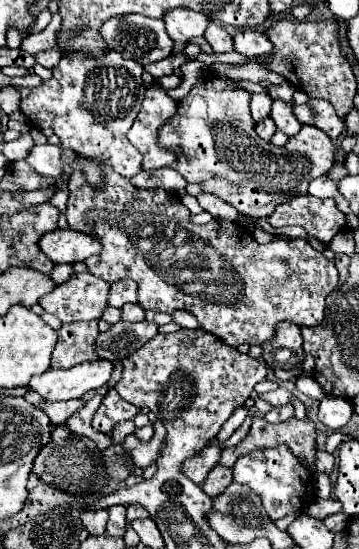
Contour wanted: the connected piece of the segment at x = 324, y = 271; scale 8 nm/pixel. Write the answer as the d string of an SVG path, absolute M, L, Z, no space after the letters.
M97 159L95 163L101 167L105 175L105 189L95 191L85 183L83 173L79 167L71 175L69 199L67 199L67 221L73 231L81 231L93 235L101 243L99 257L89 257L85 261L91 275L101 277L107 283L121 281L125 277L137 281L139 289L139 303L143 309L173 313L175 309L191 311L201 327L231 347L247 345L261 345L271 339L273 329L279 321L291 321L299 327L307 325L321 325L325 317L325 297L337 287L339 275L333 261L325 259L319 251L315 251L307 239L303 237L275 237L269 243L257 243L247 227L231 221L231 231L221 227L217 219L209 221L207 225L193 225L189 221L191 213L179 203L177 195L171 195L163 189L143 191L135 189L127 179L101 165Z

